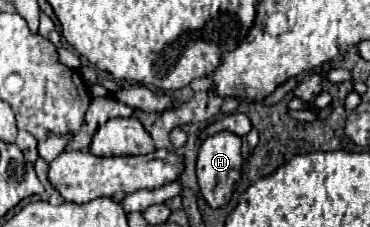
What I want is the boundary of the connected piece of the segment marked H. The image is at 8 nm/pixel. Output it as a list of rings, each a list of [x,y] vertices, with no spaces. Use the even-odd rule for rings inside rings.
[[[219,131],[215,135],[209,135],[201,149],[199,149],[199,157],[197,157],[197,179],[199,179],[199,187],[201,187],[201,195],[205,197],[205,201],[213,207],[219,209],[223,207],[235,189],[235,183],[241,179],[241,167],[243,167],[243,155],[241,155],[241,137],[231,133],[231,131]]]

